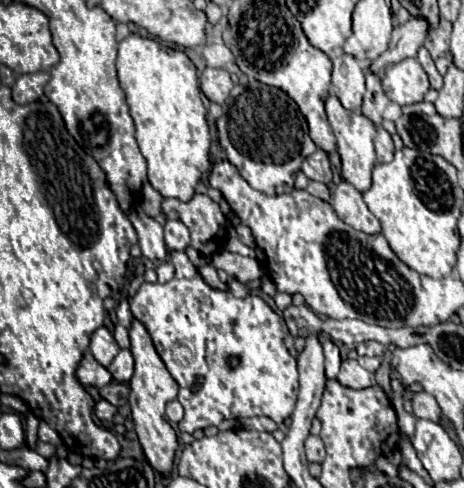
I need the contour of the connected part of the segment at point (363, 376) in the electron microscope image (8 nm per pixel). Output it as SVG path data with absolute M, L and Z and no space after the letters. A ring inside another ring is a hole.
M344 358L342 360L342 366L340 366L340 372L338 372L338 382L348 386L348 388L368 388L374 384L374 374L368 372L366 368L362 368L356 360L352 358Z

